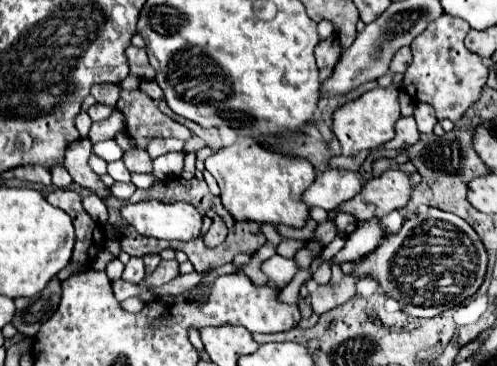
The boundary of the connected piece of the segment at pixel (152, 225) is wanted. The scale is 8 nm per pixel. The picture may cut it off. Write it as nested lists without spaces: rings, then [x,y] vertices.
[[[141,201],[135,205],[125,205],[121,215],[133,225],[141,235],[162,240],[189,241],[201,235],[203,217],[201,213],[185,201],[161,203],[161,201]]]

